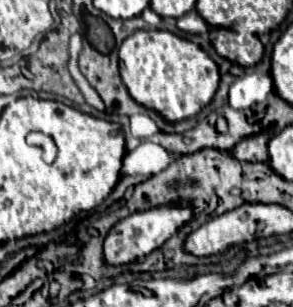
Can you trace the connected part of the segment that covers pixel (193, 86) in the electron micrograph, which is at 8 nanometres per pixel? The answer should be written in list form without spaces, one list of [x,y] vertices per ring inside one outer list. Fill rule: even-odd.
[[[141,29],[123,41],[119,47],[119,73],[131,99],[155,111],[167,123],[195,117],[211,103],[219,85],[219,69],[199,45],[159,29]]]

